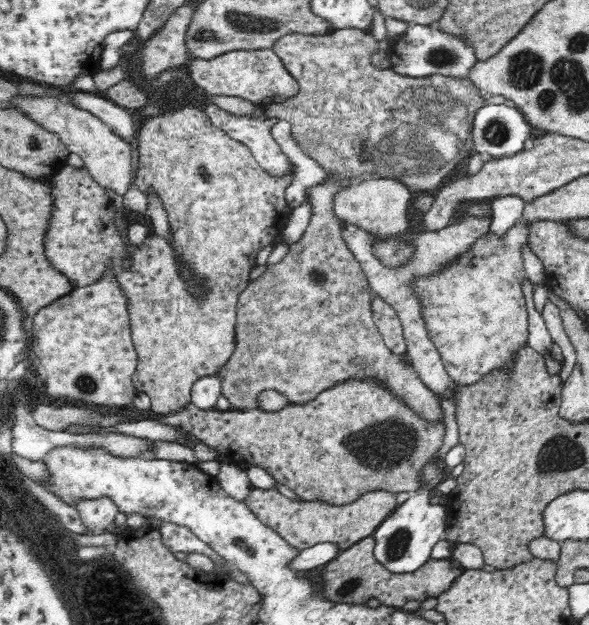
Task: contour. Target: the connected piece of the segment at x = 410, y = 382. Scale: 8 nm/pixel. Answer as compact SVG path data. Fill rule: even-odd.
M353 27L346 29L340 28L335 34L331 34L329 37L298 36L298 34L295 34L295 36L285 36L285 38L281 38L281 40L277 42L276 46L273 46L273 49L277 51L277 55L283 59L283 64L287 67L287 70L299 83L299 94L297 94L295 98L284 102L282 105L271 104L268 107L264 107L239 96L224 94L214 95L207 91L203 94L211 104L237 116L257 119L261 114L265 113L265 118L267 119L277 118L277 120L289 122L289 124L291 124L291 130L289 130L291 143L295 143L295 146L299 148L299 153L307 157L309 161L315 162L317 167L323 171L323 175L325 175L323 176L323 180L319 180L317 184L307 185L302 190L302 205L309 207L309 215L311 215L303 240L299 240L297 244L293 244L293 246L289 247L287 256L285 256L275 268L271 268L272 270L261 283L245 287L239 296L239 302L237 304L237 348L235 354L233 354L233 358L231 358L231 360L223 366L223 370L219 372L223 375L222 394L229 400L230 410L246 411L259 408L259 404L261 404L261 394L269 390L276 390L277 392L287 395L292 403L302 403L313 400L313 398L319 393L325 392L325 390L345 384L345 382L349 382L349 380L354 380L354 382L372 384L374 388L386 392L388 396L392 396L392 400L396 400L398 404L402 404L402 408L406 408L413 417L417 417L417 419L424 422L426 426L446 426L445 422L447 422L447 416L443 400L421 380L417 371L408 361L405 361L397 354L393 354L392 350L384 343L378 328L374 325L372 319L372 304L373 300L375 300L375 295L369 287L368 280L363 273L359 261L349 250L345 242L342 231L345 224L336 214L336 198L337 194L343 192L345 188L361 185L362 181L380 182L386 179L397 181L397 183L405 185L414 195L426 194L426 196L436 196L438 190L441 190L441 187L449 185L451 182L459 180L459 178L465 178L465 176L468 176L469 161L471 153L474 151L473 136L470 132L471 118L472 114L483 105L483 100L481 98L482 95L478 94L478 90L471 80L452 80L452 78L443 78L442 76L405 78L405 75L397 74L391 67L383 67L381 63L375 63L373 58L375 58L377 54L388 52L386 50L388 44L389 39L387 36L383 38L375 37L370 30L356 29Z

